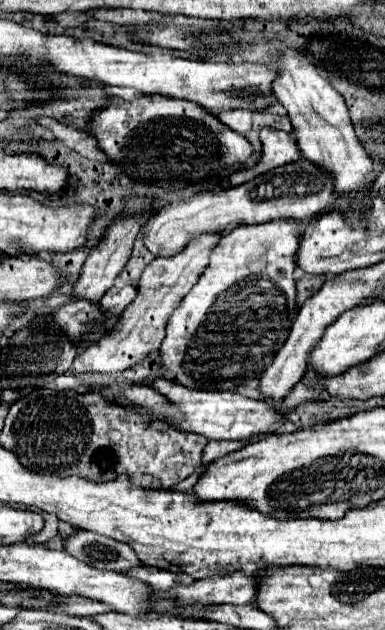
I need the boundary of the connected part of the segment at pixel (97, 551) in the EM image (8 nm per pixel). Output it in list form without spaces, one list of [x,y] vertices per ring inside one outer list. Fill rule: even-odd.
[[[77,530],[75,534],[65,536],[63,548],[77,560],[81,560],[87,566],[93,566],[97,570],[123,572],[123,570],[139,564],[137,554],[123,542],[117,542],[113,538],[99,536],[95,532],[87,532],[87,530]]]

